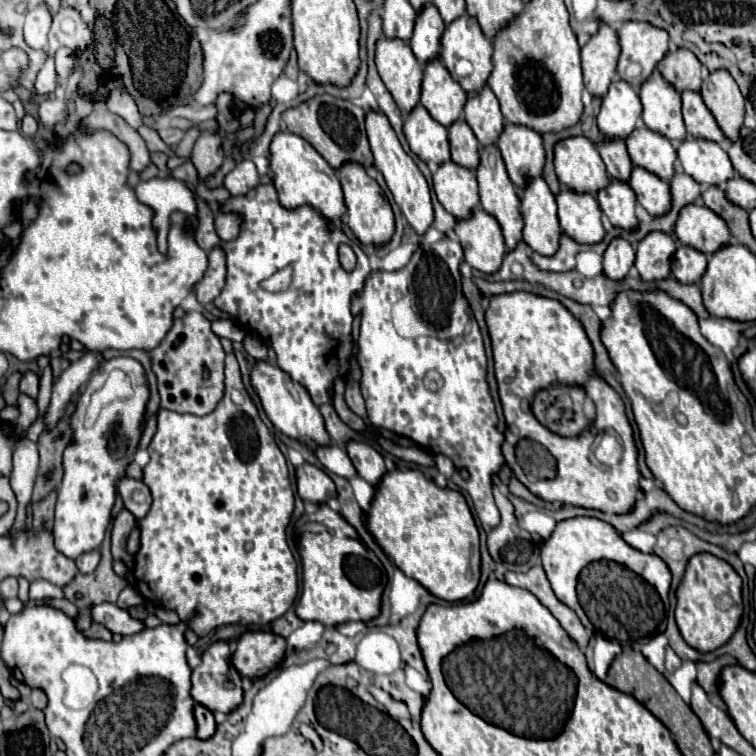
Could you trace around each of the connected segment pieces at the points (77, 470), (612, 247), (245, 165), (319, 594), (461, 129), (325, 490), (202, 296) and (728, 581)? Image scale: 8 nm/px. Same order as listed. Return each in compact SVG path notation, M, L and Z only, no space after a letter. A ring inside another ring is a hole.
M112 358L104 362L90 378L86 392L78 400L78 410L72 416L72 426L76 430L74 444L64 452L64 480L58 490L56 516L54 516L54 544L66 558L76 560L88 550L98 550L104 538L104 530L110 518L110 508L114 504L114 480L132 462L136 444L142 434L144 404L148 400L148 384L142 366L132 358ZM112 370L122 370L130 378L132 396L126 400L116 400L100 410L90 410L90 400L96 390L100 390Z
M612 238L604 252L604 274L612 280L622 280L634 264L634 250L626 238Z
M242 158L242 162L238 162L224 178L224 188L232 196L248 194L256 184L258 184L258 172L250 158Z
M304 532L300 538L302 558L302 596L296 604L296 614L302 620L316 620L324 626L342 622L366 622L378 616L380 596L388 582L382 562L360 540L344 534Z
M458 118L448 128L448 140L450 140L450 152L452 160L464 168L474 170L478 164L478 140L472 134L472 128L466 124L464 118Z
M312 464L296 468L296 486L300 498L310 500L314 504L324 504L330 496L336 496L334 482L330 480L330 476Z
M214 248L208 254L208 270L206 270L204 278L200 282L196 282L196 286L194 286L194 294L196 294L198 302L202 306L210 304L224 288L224 280L226 280L226 258L220 248Z
M694 554L688 560L688 566L684 570L684 578L676 590L676 624L682 632L682 638L702 650L714 650L722 644L726 644L730 640L730 636L734 634L738 622L742 616L742 580L736 574L736 570L732 570L732 566L728 562L720 562L720 558L716 558L714 554Z

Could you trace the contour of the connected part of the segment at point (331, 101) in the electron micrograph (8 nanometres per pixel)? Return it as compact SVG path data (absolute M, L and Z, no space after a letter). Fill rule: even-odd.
M330 94L314 96L312 100L302 102L296 108L284 110L282 120L288 124L288 130L306 138L334 170L338 170L348 160L360 162L366 168L372 164L372 152L364 130L364 110L348 100L334 98Z

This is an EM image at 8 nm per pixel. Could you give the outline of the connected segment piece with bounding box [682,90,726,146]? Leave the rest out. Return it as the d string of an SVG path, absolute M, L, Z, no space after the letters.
M684 90L682 94L682 114L688 134L696 138L714 140L718 144L726 144L724 132L720 130L716 118L712 118L712 112L704 106L704 100L694 90Z

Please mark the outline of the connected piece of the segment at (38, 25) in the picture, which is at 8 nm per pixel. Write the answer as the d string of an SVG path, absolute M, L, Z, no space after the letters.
M40 4L32 12L26 14L26 24L24 24L24 42L32 50L42 50L48 44L48 30L50 30L52 18L48 10Z

